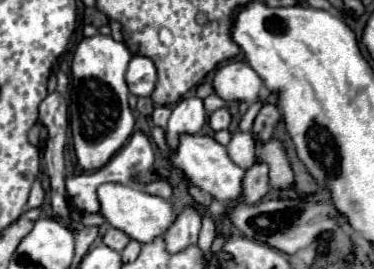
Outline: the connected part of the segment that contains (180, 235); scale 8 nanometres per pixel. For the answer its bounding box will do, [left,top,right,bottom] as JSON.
[164,207,202,253]

